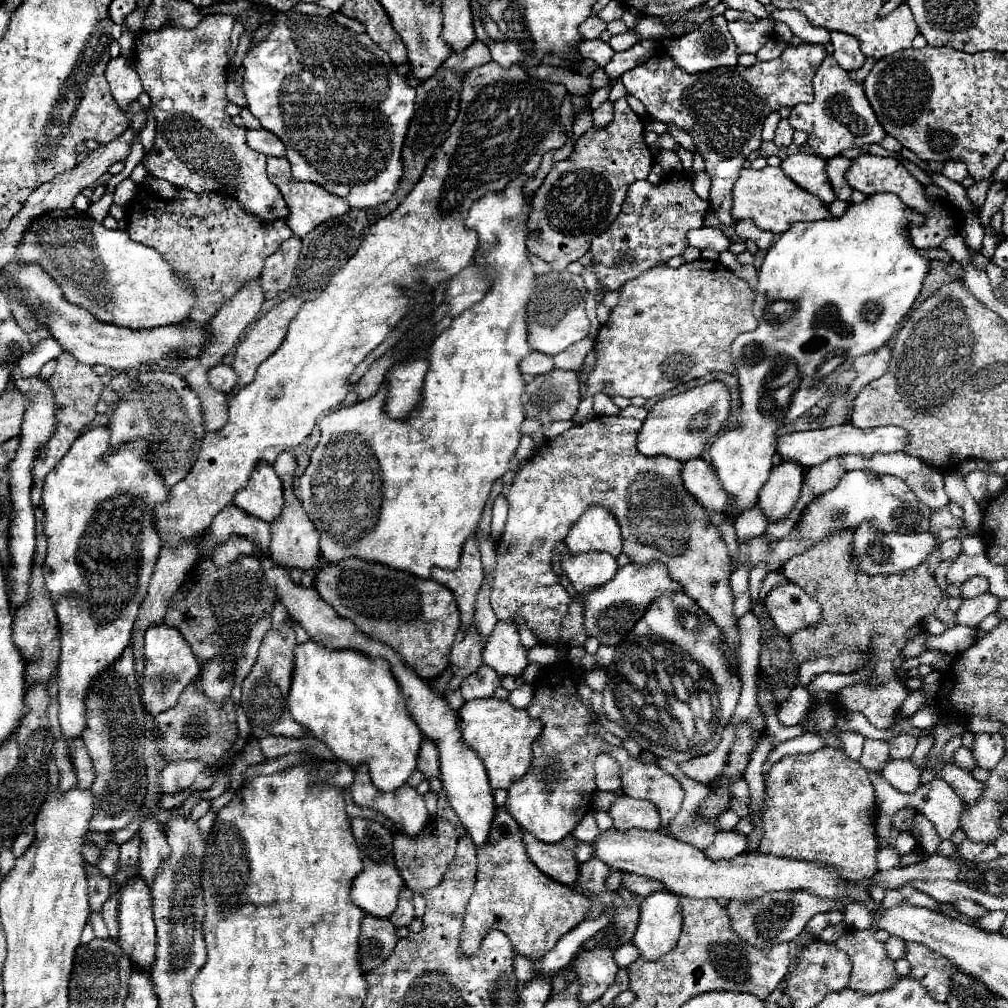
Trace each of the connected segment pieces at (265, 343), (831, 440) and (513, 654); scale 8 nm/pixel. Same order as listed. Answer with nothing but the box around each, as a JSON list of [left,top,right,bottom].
[[225,297,301,401],[777,425,907,467],[483,621,527,677]]

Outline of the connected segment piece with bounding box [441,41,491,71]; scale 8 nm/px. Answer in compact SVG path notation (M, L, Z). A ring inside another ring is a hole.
M481 41L471 43L463 53L453 53L447 57L447 61L441 65L441 69L457 69L457 71L469 71L473 67L479 67L483 63L491 61L489 49Z

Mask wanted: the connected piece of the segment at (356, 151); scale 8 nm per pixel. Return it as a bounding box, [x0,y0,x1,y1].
[239,7,415,209]

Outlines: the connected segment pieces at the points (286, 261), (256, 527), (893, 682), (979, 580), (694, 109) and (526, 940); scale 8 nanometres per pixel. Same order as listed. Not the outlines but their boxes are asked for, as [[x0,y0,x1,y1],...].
[[261,237,301,299],[201,505,271,557],[783,529,943,729],[961,577,989,599],[621,45,825,227],[461,809,583,961]]

